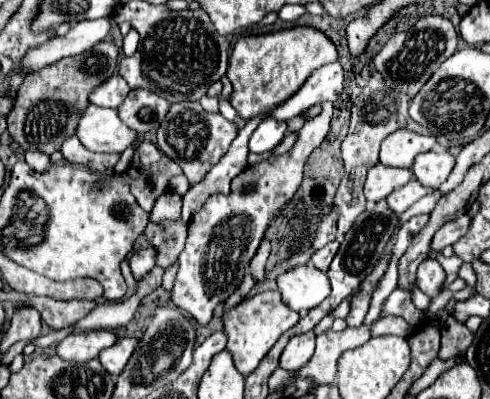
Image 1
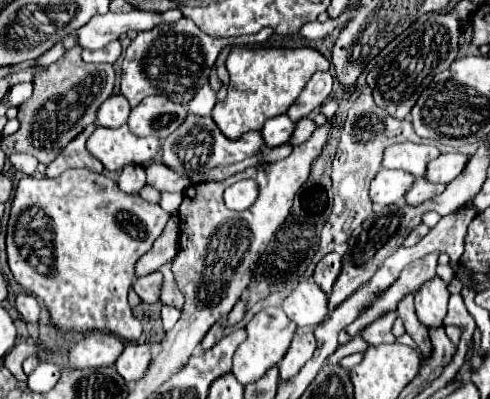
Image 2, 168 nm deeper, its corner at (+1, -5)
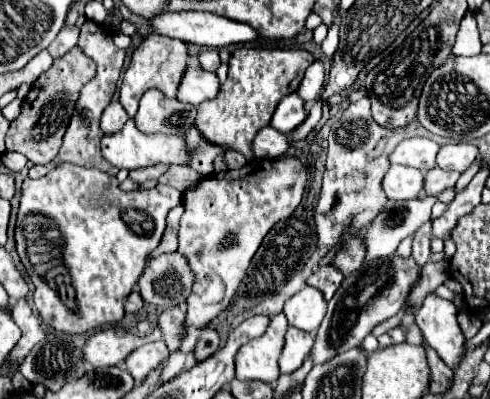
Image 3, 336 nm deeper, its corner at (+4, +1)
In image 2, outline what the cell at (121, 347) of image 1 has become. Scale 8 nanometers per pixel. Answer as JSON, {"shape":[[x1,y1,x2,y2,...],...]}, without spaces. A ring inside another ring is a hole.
{"shape":[[130,342,114,366,126,382,132,382,132,380,138,382,146,374,150,362,152,362,152,346]]}

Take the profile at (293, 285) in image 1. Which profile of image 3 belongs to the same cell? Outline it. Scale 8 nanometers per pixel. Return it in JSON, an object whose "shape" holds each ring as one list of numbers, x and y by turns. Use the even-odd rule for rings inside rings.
{"shape":[[305,286,299,292,295,292,285,302,285,308,283,308,289,324,305,332,315,332,319,328,325,316,325,310,327,310,327,300,313,286]]}

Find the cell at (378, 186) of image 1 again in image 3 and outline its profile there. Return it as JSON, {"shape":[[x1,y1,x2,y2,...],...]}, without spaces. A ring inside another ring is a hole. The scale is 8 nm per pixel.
{"shape":[[391,166,383,178,389,200,409,200,423,194,423,172,407,166]]}

